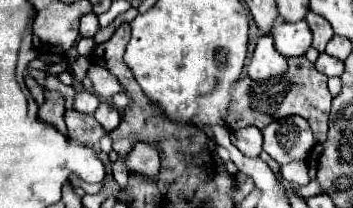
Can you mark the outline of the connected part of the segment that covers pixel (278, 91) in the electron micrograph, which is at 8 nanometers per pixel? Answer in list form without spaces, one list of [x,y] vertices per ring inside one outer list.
[[[306,56],[290,58],[288,70],[270,80],[254,82],[248,76],[242,76],[240,82],[232,86],[230,92],[230,110],[226,118],[226,128],[232,132],[248,126],[256,126],[262,130],[272,120],[300,114],[310,122],[316,142],[323,143],[328,134],[328,116],[330,116],[330,102],[332,102],[332,94],[328,92],[326,80],[328,78],[320,74]]]

